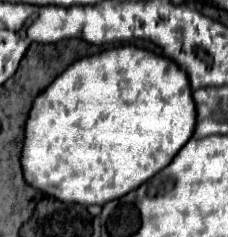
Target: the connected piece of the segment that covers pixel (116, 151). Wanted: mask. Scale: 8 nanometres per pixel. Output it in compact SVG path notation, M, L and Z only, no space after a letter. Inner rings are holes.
M120 46L120 48L102 50L92 56L84 56L80 60L72 62L62 74L58 74L56 80L46 90L42 90L36 96L36 100L32 102L28 120L24 124L24 142L22 142L22 156L20 156L24 180L28 186L32 186L52 198L58 198L60 202L100 204L102 206L108 200L114 200L116 196L124 196L124 194L132 192L132 188L138 188L144 180L148 180L150 176L160 172L160 168L168 166L172 156L176 156L176 152L190 140L192 128L196 124L194 116L196 116L196 104L192 104L192 90L188 88L188 76L184 76L184 72L180 68L176 68L176 64L172 64L170 60L164 60L164 56L156 56L156 54L136 48L136 46Z

